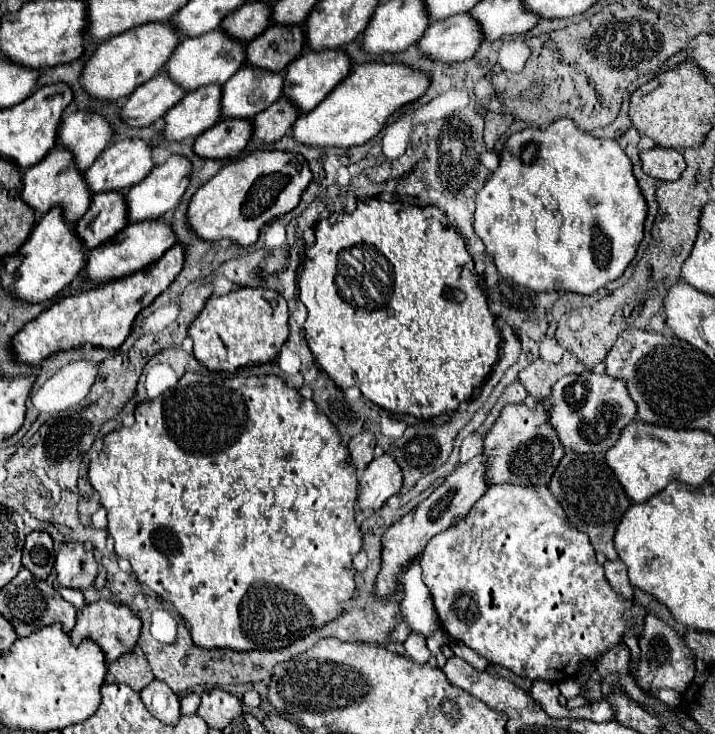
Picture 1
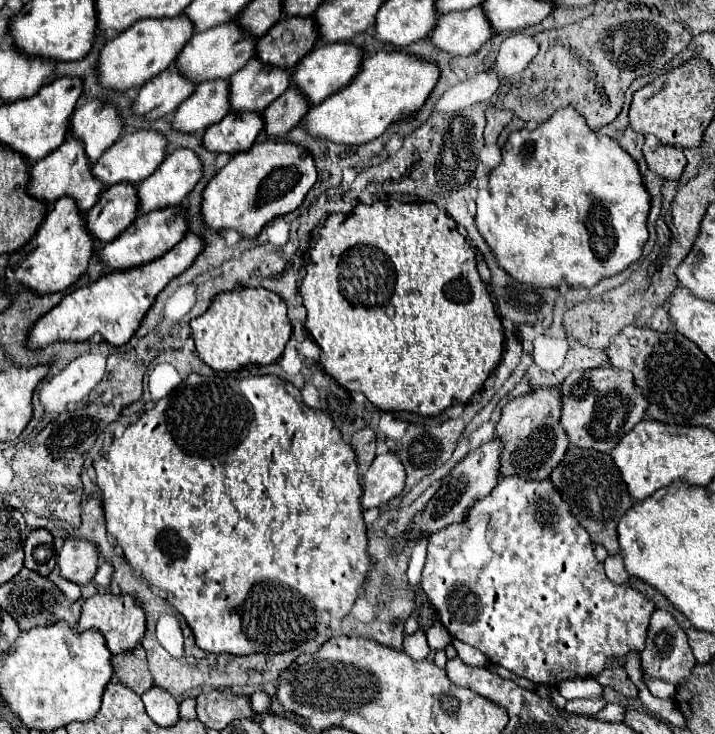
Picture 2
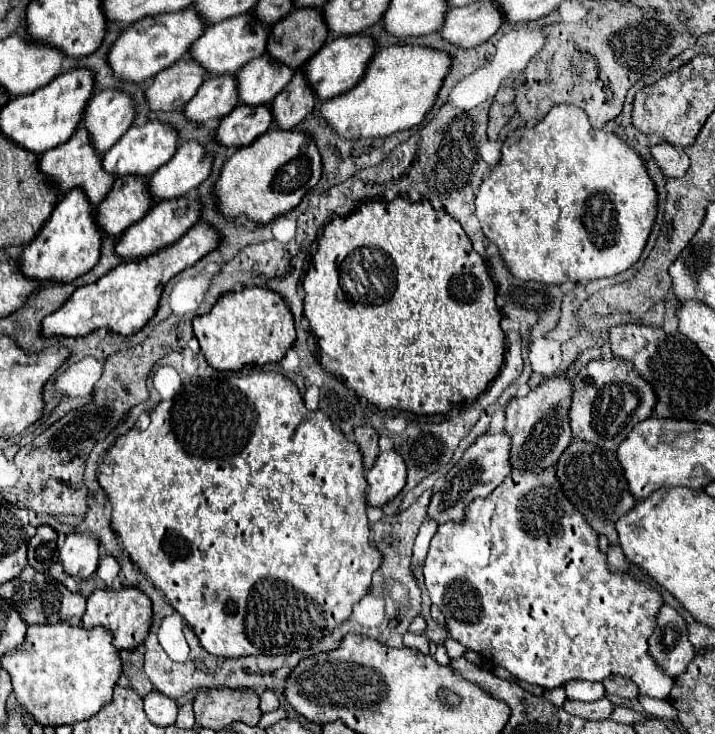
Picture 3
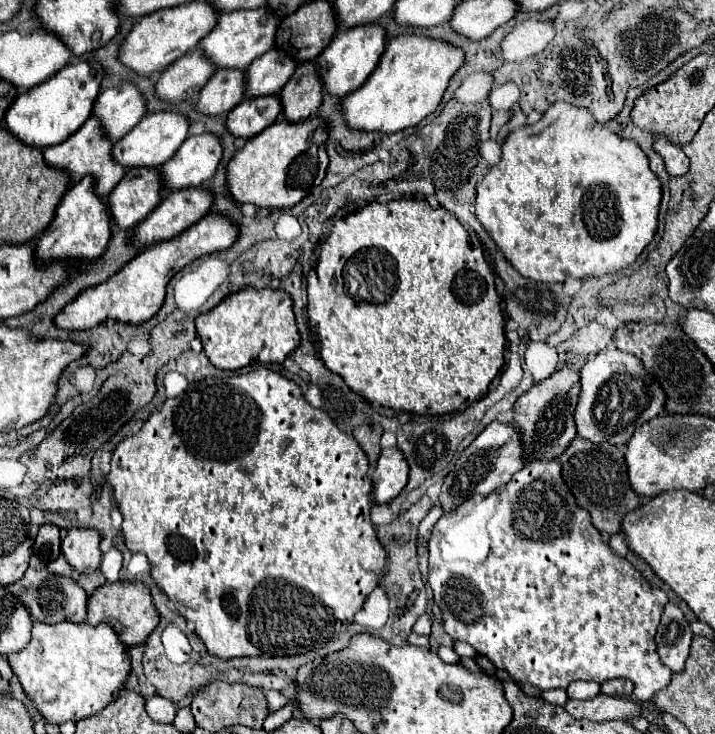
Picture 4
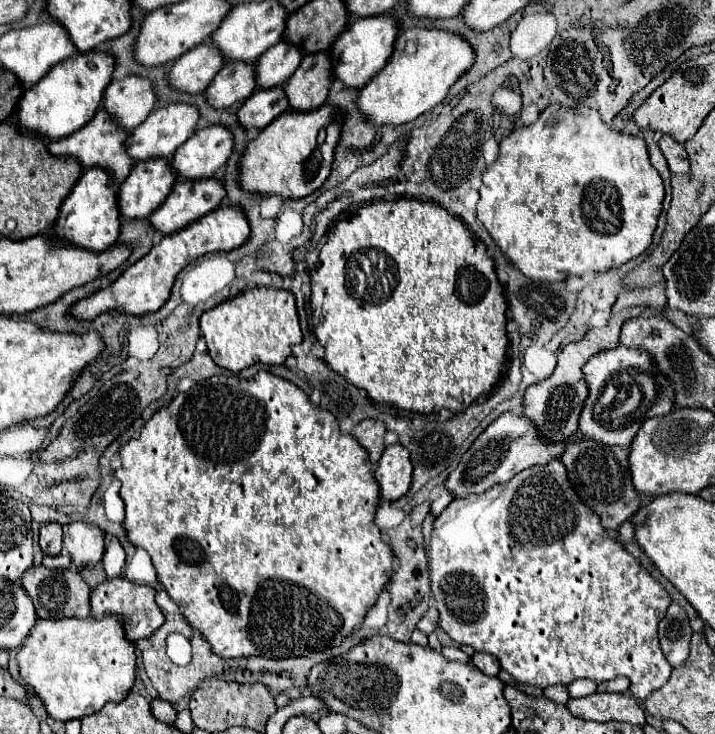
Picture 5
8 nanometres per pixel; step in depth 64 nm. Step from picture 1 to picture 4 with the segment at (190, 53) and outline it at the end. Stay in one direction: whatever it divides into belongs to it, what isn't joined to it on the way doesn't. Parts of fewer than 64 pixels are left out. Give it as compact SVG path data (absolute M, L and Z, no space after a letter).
M266 6L256 10L242 10L240 14L224 14L224 18L218 18L218 24L204 36L204 40L200 40L200 50L216 68L244 70L244 66L272 48L276 22L276 16L268 12Z

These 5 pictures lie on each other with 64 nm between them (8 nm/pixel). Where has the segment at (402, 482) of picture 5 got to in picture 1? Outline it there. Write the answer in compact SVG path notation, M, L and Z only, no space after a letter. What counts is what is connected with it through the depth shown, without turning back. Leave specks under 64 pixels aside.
M388 454L374 458L360 476L358 508L378 510L390 496L398 494L400 488L402 488L402 470L394 462L394 458Z

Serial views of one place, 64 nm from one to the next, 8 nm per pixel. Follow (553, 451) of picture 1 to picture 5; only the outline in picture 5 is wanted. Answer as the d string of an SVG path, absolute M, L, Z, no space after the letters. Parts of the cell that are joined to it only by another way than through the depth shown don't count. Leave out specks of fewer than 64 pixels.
M624 310L622 314L616 314L612 330L610 328L592 328L584 340L564 346L558 354L558 366L556 366L554 374L538 384L532 384L526 390L522 416L528 418L536 426L540 438L544 438L546 442L564 442L566 444L574 436L574 432L578 430L580 406L584 404L584 396L588 396L588 388L586 388L586 382L582 376L582 366L588 362L590 356L606 350L608 344L618 342L620 326L628 318L628 314L630 314L628 310Z

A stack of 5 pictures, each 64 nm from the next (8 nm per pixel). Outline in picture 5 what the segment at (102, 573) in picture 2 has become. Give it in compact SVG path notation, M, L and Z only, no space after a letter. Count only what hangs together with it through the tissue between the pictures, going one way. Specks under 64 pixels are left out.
M116 538L110 540L106 552L104 552L104 558L102 558L102 564L104 564L104 572L108 576L108 580L112 578L118 578L122 576L122 568L124 568L124 548L120 546L120 542Z

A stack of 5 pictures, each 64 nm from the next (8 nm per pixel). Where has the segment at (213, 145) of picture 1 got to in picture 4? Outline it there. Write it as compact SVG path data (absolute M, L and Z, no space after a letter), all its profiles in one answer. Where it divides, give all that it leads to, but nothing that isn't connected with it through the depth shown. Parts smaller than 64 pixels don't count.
M258 98L256 102L240 102L226 120L226 130L236 138L252 138L264 132L268 126L276 122L280 114L280 100L274 98Z

